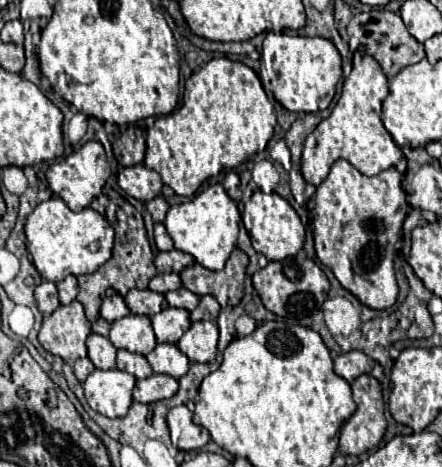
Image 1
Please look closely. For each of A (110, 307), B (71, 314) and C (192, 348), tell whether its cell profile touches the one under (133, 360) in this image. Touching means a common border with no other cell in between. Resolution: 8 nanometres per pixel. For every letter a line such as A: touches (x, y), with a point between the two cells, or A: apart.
A: apart
B: apart
C: apart

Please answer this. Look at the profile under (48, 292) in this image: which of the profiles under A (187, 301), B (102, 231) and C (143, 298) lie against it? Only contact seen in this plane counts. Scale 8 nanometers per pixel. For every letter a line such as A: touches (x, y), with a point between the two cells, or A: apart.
A: apart
B: touches (50, 280)
C: apart

